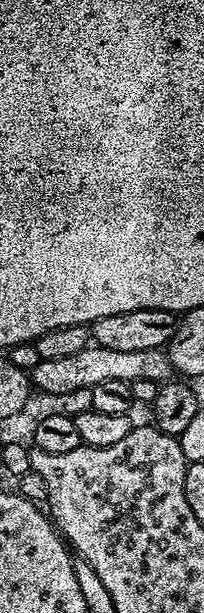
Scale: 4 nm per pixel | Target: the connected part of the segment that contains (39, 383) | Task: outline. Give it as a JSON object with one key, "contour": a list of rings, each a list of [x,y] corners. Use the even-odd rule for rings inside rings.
{"contour":[[[91,346],[80,350],[80,354],[68,354],[64,358],[42,360],[32,373],[32,384],[35,389],[47,392],[50,396],[70,396],[73,392],[89,390],[100,382],[119,380],[128,382],[133,380],[147,380],[162,384],[172,376],[170,357],[163,349],[152,350],[108,350]]]}

